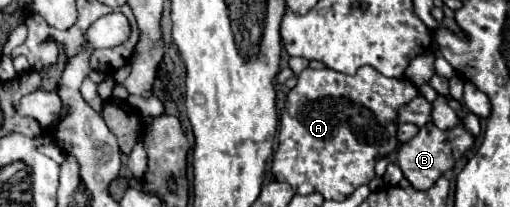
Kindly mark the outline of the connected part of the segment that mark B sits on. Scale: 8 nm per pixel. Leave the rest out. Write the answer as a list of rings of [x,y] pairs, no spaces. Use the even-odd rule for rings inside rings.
[[[427,122],[425,126],[419,128],[419,134],[413,140],[399,146],[397,164],[413,188],[427,190],[439,180],[439,176],[443,172],[447,172],[455,166],[455,162],[473,146],[473,142],[475,142],[475,138],[463,124],[459,124],[451,130],[441,130],[433,122]]]

